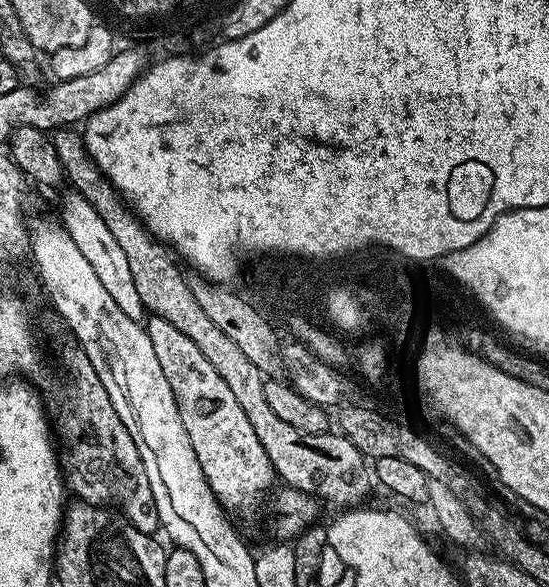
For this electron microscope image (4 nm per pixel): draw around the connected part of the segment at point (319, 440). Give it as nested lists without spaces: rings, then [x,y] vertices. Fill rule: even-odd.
[[[67,127],[56,129],[52,133],[55,154],[61,163],[64,179],[68,184],[70,182],[69,186],[74,191],[83,194],[83,198],[87,198],[91,206],[95,206],[95,211],[99,218],[103,218],[107,230],[111,230],[115,242],[119,242],[123,255],[127,258],[131,278],[135,281],[139,302],[143,302],[146,313],[167,318],[167,322],[187,334],[187,338],[191,338],[191,342],[195,342],[195,346],[203,350],[203,358],[207,358],[207,362],[211,362],[211,366],[219,370],[219,378],[223,378],[231,394],[235,394],[235,399],[247,416],[247,422],[251,422],[260,445],[263,450],[267,450],[267,458],[271,458],[271,466],[282,485],[298,488],[321,502],[326,500],[329,504],[345,504],[341,506],[360,505],[364,501],[361,499],[369,492],[369,480],[371,484],[371,472],[367,467],[366,457],[361,455],[361,451],[346,436],[332,431],[303,434],[295,430],[291,422],[283,422],[283,418],[271,411],[271,406],[267,406],[263,398],[266,373],[261,372],[259,366],[255,366],[255,362],[251,362],[251,358],[247,358],[247,354],[239,350],[237,343],[231,342],[231,338],[227,338],[227,334],[223,334],[223,330],[219,330],[219,326],[211,322],[211,318],[207,318],[207,314],[199,307],[195,294],[191,294],[188,279],[185,274],[181,274],[178,261],[170,249],[145,229],[145,225],[125,203],[117,187],[110,183],[108,176],[101,173],[99,166],[91,158],[84,135],[80,131],[73,131],[77,130]]]

